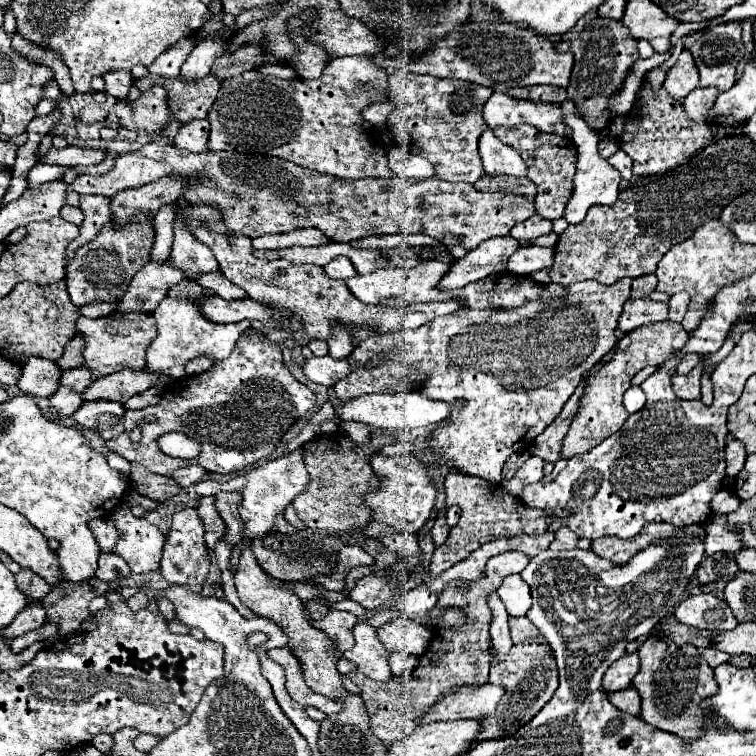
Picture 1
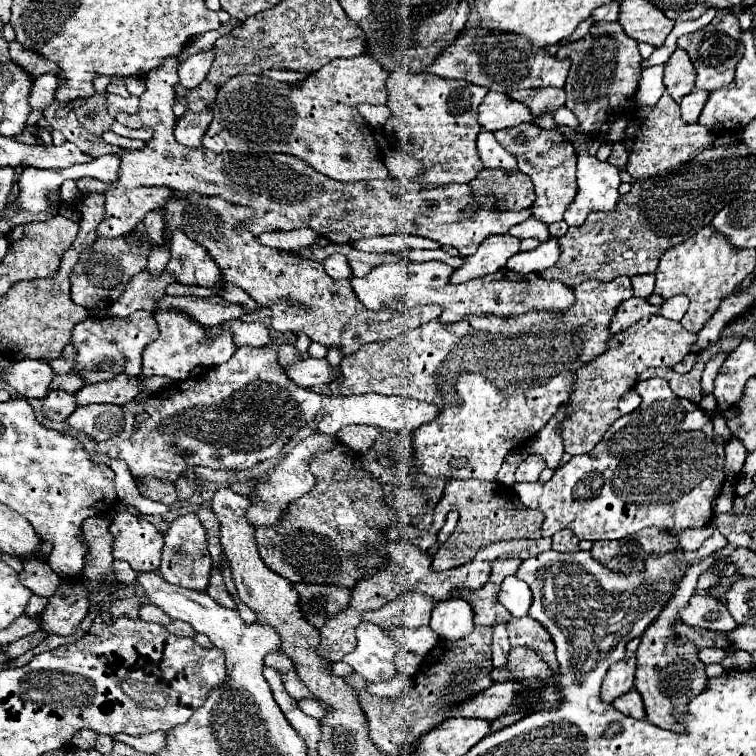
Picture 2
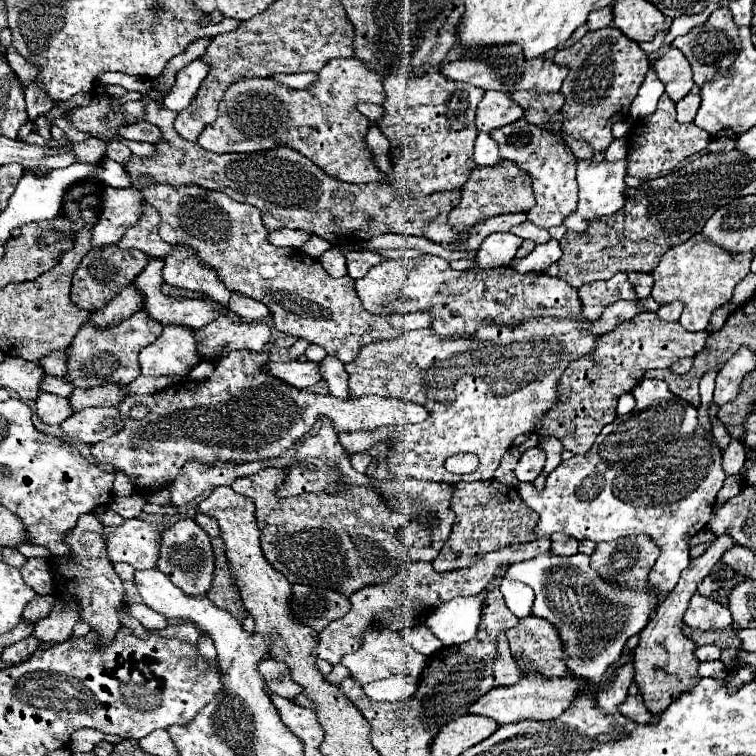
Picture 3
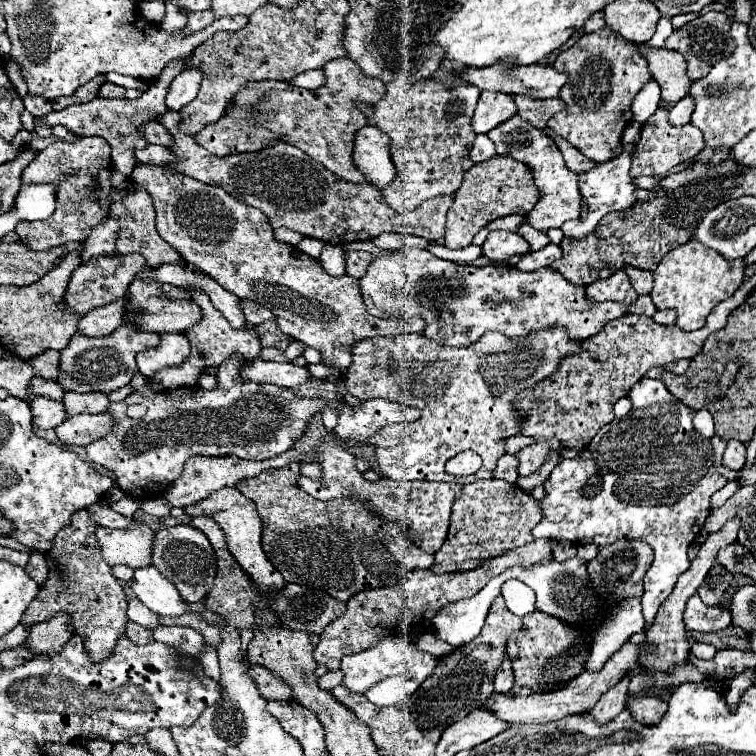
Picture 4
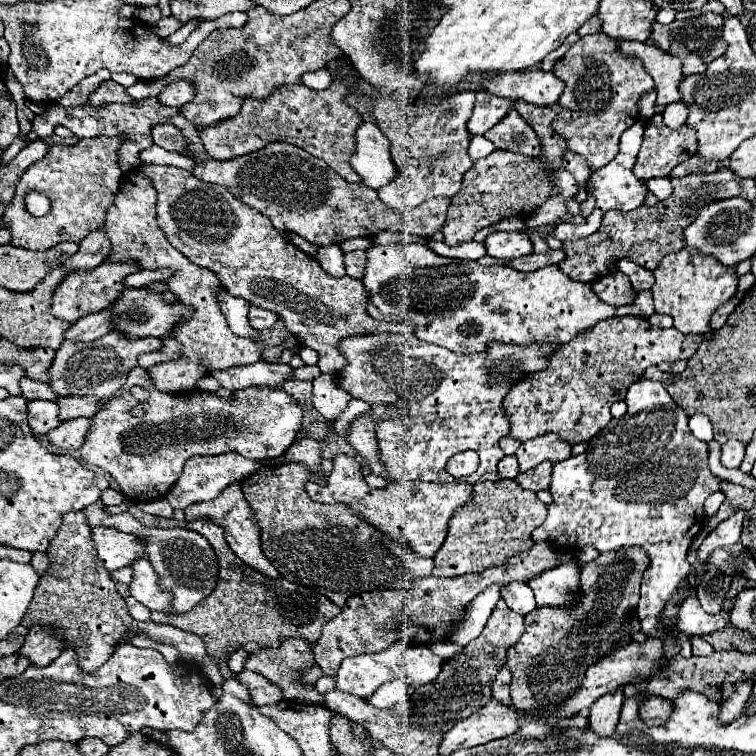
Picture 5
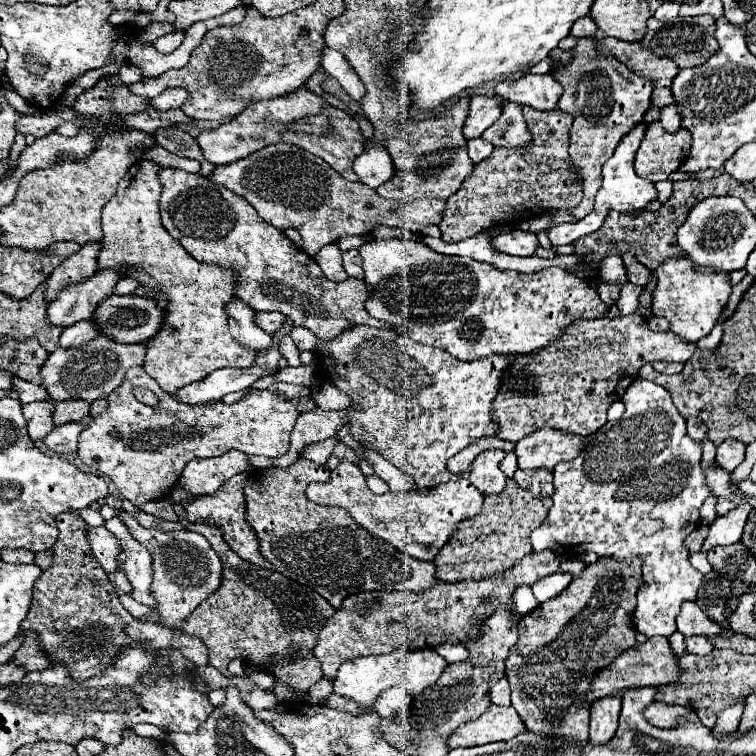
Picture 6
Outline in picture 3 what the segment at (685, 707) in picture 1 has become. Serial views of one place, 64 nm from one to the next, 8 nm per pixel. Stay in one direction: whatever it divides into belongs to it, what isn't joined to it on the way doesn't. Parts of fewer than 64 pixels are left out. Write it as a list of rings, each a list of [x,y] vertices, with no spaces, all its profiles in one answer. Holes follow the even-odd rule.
[[[728,534],[718,536],[708,548],[708,552],[704,552],[696,560],[690,560],[690,566],[682,572],[676,588],[660,604],[656,614],[650,618],[648,626],[640,632],[640,644],[634,650],[634,668],[636,668],[634,682],[640,688],[644,704],[648,704],[648,710],[656,718],[660,718],[660,714],[664,712],[664,708],[668,708],[668,704],[672,704],[672,700],[678,700],[688,688],[694,688],[696,682],[702,678],[698,674],[698,660],[694,656],[696,644],[682,634],[682,626],[684,626],[682,616],[688,608],[690,596],[696,594],[698,582],[712,570],[712,566],[720,560],[720,556],[732,546],[734,546],[734,540]]]

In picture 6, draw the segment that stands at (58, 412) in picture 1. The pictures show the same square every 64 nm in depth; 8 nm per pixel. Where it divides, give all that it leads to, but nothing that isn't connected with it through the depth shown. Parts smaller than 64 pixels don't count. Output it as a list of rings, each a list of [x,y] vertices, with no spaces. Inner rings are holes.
[[[44,400],[44,402],[32,402],[24,406],[24,418],[28,422],[28,434],[32,440],[42,440],[48,432],[54,430],[52,422],[52,412],[54,412],[54,402]]]

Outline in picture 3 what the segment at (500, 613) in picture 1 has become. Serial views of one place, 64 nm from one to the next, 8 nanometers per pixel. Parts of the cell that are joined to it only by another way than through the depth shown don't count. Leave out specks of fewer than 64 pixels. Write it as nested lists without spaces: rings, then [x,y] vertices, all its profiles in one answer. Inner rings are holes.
[[[500,634],[500,640],[498,640],[498,652],[494,660],[494,678],[496,678],[496,684],[500,686],[516,684],[516,680],[520,680],[520,670],[516,668],[516,660],[510,654],[508,640],[504,634]]]

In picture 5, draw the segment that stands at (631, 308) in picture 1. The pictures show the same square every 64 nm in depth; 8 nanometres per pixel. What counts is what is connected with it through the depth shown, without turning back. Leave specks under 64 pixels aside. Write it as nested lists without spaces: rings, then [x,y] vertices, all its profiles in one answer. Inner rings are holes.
[[[422,244],[372,246],[364,270],[364,290],[368,294],[366,310],[376,320],[416,322],[416,336],[452,352],[482,352],[488,340],[530,346],[534,342],[568,342],[580,332],[594,328],[600,320],[616,316],[616,306],[600,302],[590,284],[572,282],[556,266],[544,266],[534,272],[518,272],[510,266],[480,266],[478,262],[454,260],[434,254]]]

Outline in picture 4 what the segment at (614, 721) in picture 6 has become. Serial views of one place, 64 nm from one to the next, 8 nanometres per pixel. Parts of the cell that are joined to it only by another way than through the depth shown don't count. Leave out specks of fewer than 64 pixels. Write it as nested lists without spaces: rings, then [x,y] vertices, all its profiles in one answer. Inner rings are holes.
[[[626,676],[624,680],[620,680],[620,684],[616,684],[616,688],[610,688],[610,690],[596,702],[596,706],[590,710],[590,716],[592,716],[598,724],[606,724],[606,722],[614,720],[614,718],[626,708],[628,682],[630,682],[630,676]]]

